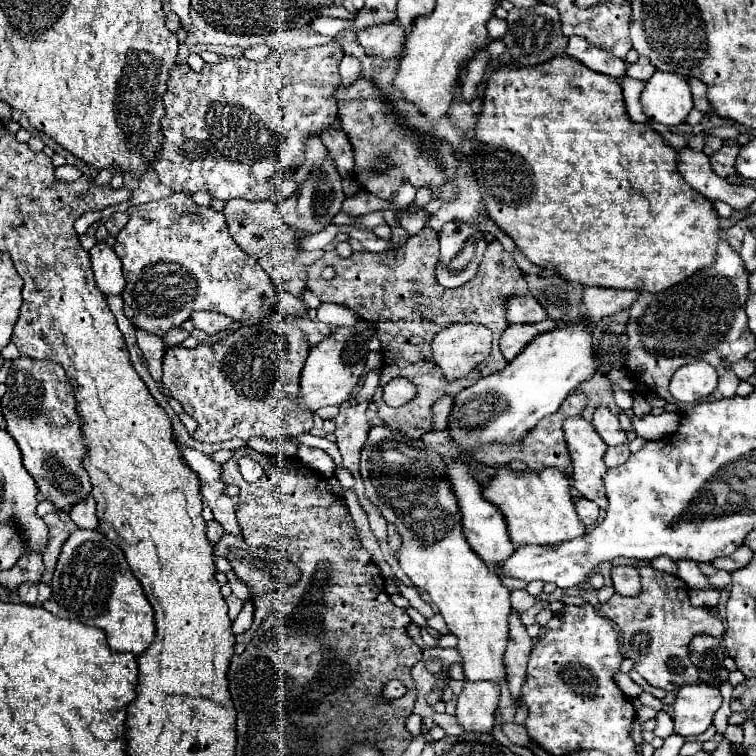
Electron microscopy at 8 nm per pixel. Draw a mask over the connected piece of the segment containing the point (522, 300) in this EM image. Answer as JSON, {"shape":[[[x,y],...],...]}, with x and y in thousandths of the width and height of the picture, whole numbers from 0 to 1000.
{"shape":[[[677,392],[677,397],[672,399],[672,413],[669,413],[672,423],[677,429],[696,429],[696,426],[717,426],[722,423],[722,413],[720,407],[706,397],[706,392]]]}

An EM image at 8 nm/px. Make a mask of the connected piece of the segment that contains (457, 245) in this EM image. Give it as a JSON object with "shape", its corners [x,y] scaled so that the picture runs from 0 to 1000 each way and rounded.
{"shape":[[[590,294],[582,304],[582,344],[577,368],[587,381],[603,381],[624,370],[643,333],[643,315],[624,296]]]}

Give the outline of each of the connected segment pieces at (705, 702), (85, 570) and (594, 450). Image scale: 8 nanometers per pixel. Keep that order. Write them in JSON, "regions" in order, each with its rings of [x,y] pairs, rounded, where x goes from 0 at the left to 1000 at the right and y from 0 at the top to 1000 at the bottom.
{"regions":[[[[931,902],[902,907],[892,929],[892,971],[923,974],[942,960],[944,944],[955,931],[947,907]]],[[[98,701],[85,717],[69,765],[69,791],[58,799],[77,817],[127,828],[140,836],[151,862],[188,865],[204,847],[204,807],[167,746],[164,730],[132,701]]],[[[751,553],[746,558],[749,587],[759,616],[759,646],[778,661],[788,664],[796,675],[804,672],[796,630],[804,622],[799,614],[799,598],[804,590],[796,585],[783,561],[772,553]]]]}

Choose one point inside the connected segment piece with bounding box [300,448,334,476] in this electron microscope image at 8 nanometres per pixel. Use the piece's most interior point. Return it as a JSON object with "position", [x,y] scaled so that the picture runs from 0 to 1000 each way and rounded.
{"position":[427,611]}

